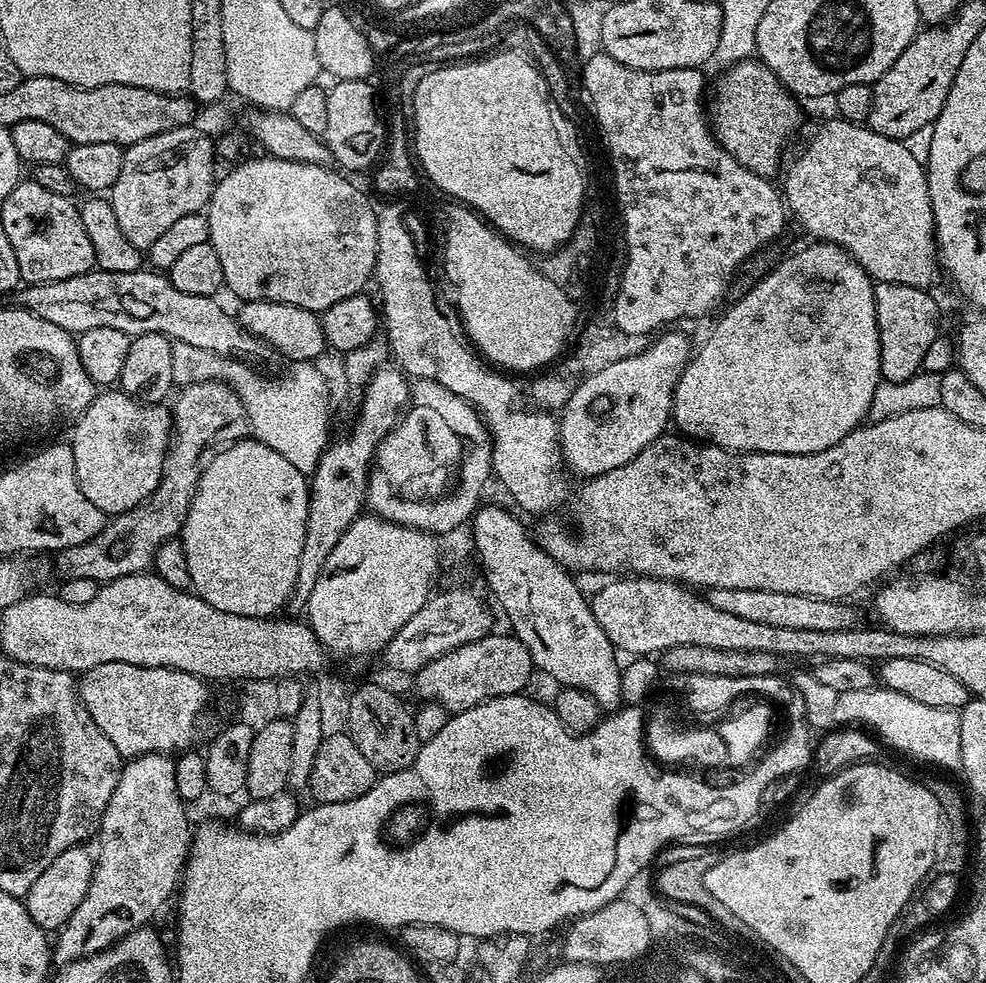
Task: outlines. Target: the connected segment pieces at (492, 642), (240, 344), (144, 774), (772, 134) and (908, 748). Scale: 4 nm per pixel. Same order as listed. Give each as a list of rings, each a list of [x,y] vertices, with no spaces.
[[[489,634],[480,640],[472,640],[466,646],[458,646],[442,658],[434,658],[415,673],[416,692],[424,702],[441,704],[450,713],[465,712],[484,700],[499,696],[519,696],[533,683],[534,665],[530,650],[511,634]]]
[[[93,270],[58,282],[29,284],[23,292],[23,307],[73,334],[94,326],[114,326],[114,330],[122,330],[127,336],[157,332],[173,342],[181,340],[226,357],[240,358],[244,348],[252,348],[254,358],[262,352],[261,341],[252,336],[233,313],[231,316],[223,312],[216,296],[182,294],[167,275],[156,270],[126,274]]]
[[[151,752],[133,756],[121,767],[118,786],[114,786],[114,794],[110,794],[110,802],[100,819],[100,849],[95,849],[94,852],[88,893],[86,898],[82,898],[78,910],[74,910],[63,928],[59,929],[51,949],[53,961],[57,965],[63,966],[105,952],[126,934],[152,922],[163,910],[164,903],[171,896],[173,899],[182,879],[184,865],[188,862],[188,850],[192,846],[194,831],[193,825],[188,825],[188,816],[184,813],[185,801],[180,799],[178,786],[174,786],[175,765],[175,759],[171,755]]]
[[[759,59],[729,64],[721,72],[724,73],[716,84],[716,97],[710,100],[710,123],[716,141],[739,164],[746,166],[746,170],[759,176],[775,177],[785,159],[784,147],[791,142],[792,135],[804,120],[800,113],[801,101]]]
[[[877,686],[870,690],[841,692],[832,704],[832,720],[836,726],[863,726],[883,743],[912,754],[940,768],[959,769],[961,764],[961,718],[958,710],[923,705],[906,694]]]

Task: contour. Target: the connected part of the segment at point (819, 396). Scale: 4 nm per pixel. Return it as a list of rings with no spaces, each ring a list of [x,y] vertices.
[[[808,242],[801,252],[796,252],[793,256],[788,256],[781,262],[777,268],[769,270],[768,274],[754,287],[752,287],[742,298],[738,299],[715,324],[712,332],[701,346],[700,350],[691,357],[687,366],[683,370],[676,383],[675,398],[673,400],[673,423],[677,424],[677,428],[685,437],[695,439],[703,443],[709,443],[719,446],[720,448],[730,449],[734,452],[758,452],[770,454],[814,454],[826,450],[830,446],[834,446],[838,442],[842,442],[842,438],[846,438],[846,434],[850,434],[853,430],[865,423],[866,417],[871,410],[871,403],[874,399],[875,387],[880,384],[880,343],[878,342],[878,326],[876,325],[876,315],[874,314],[874,281],[872,277],[866,274],[866,270],[860,263],[853,258],[845,249],[840,248],[836,244],[826,244],[823,242]]]

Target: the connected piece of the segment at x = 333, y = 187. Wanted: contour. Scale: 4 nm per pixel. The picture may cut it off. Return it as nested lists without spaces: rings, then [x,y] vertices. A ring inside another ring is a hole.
[[[260,154],[257,160],[241,159],[224,177],[222,175],[215,181],[215,188],[208,200],[206,215],[210,234],[208,243],[214,246],[214,254],[218,254],[218,262],[222,262],[222,274],[227,291],[241,296],[241,301],[273,300],[276,303],[289,303],[291,306],[304,307],[308,311],[323,314],[327,308],[334,306],[334,302],[342,302],[342,298],[361,295],[364,288],[369,287],[376,271],[376,243],[378,230],[376,229],[377,209],[347,180],[347,175],[339,171],[331,172],[331,167],[322,164],[307,164],[297,160],[279,160],[276,156]]]

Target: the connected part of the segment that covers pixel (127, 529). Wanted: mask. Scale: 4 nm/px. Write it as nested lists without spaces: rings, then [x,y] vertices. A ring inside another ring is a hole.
[[[208,380],[179,389],[180,397],[172,414],[172,443],[164,459],[160,485],[137,508],[121,512],[105,523],[104,529],[90,542],[67,549],[59,557],[67,578],[90,578],[97,582],[111,582],[135,572],[147,573],[153,567],[156,551],[162,542],[180,535],[196,493],[202,471],[200,455],[211,440],[232,442],[245,431],[247,414],[238,394],[230,385]]]

